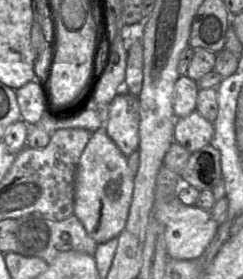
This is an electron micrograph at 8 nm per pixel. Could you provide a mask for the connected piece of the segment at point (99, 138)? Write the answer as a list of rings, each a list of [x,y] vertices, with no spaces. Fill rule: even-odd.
[[[100,129],[93,132],[80,156],[77,164],[74,179],[74,215],[84,226],[88,235],[97,244],[105,243],[120,235],[124,229],[130,205],[132,202],[134,178],[128,167],[128,158],[120,151],[117,145],[106,134],[105,130]]]

